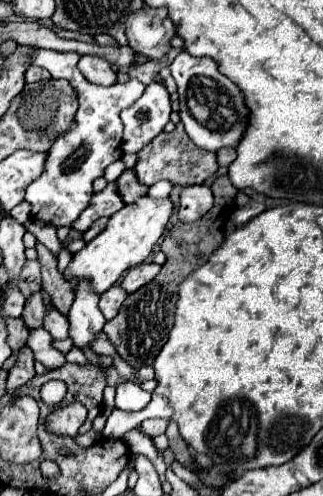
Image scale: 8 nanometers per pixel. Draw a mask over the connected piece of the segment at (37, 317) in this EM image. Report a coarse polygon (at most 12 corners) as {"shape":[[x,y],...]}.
{"shape":[[42,295],[28,297],[22,317],[30,329],[44,325]]}

